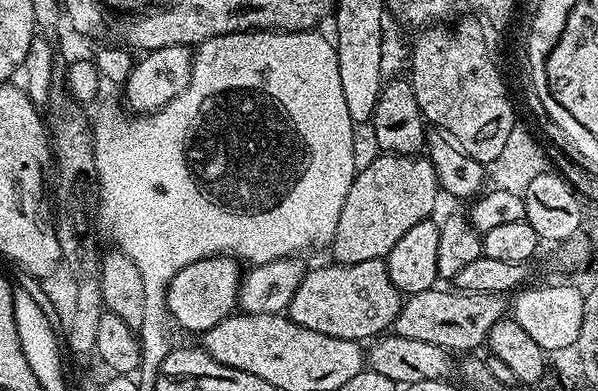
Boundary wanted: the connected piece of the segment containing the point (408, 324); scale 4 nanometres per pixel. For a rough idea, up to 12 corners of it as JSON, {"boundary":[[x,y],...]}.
{"boundary":[[503,294],[407,296],[395,334],[449,353],[483,348],[510,307]]}

